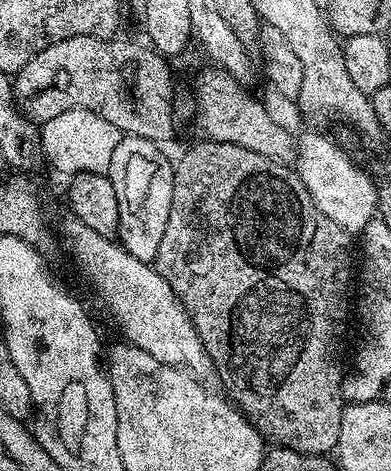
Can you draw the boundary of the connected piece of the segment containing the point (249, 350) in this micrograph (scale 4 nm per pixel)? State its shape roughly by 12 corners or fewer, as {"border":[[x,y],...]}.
{"border":[[199,139],[153,267],[268,442],[338,446],[352,238]]}

